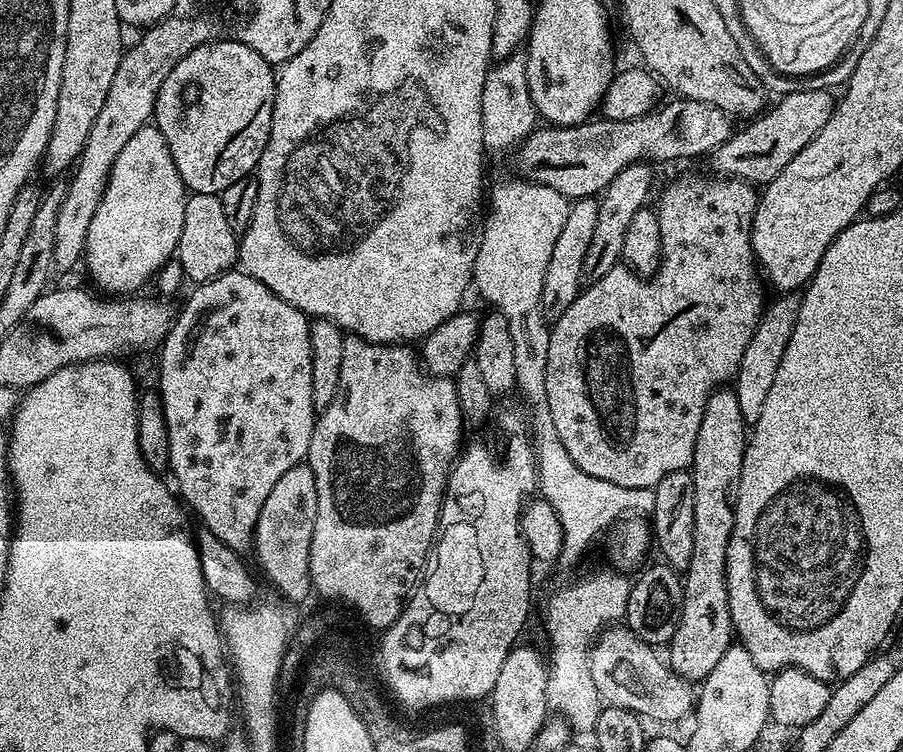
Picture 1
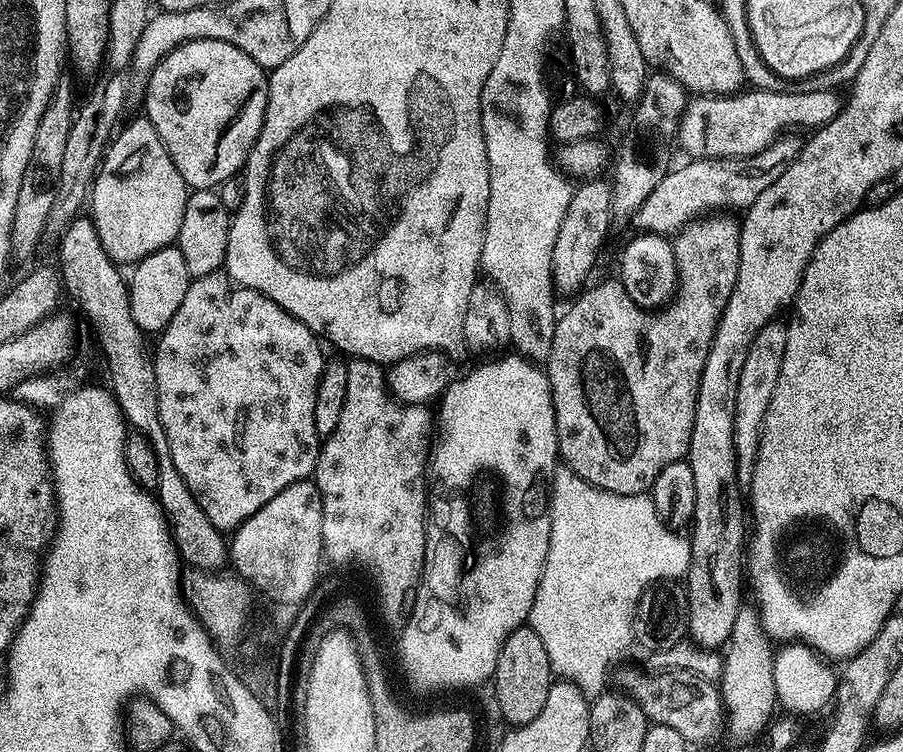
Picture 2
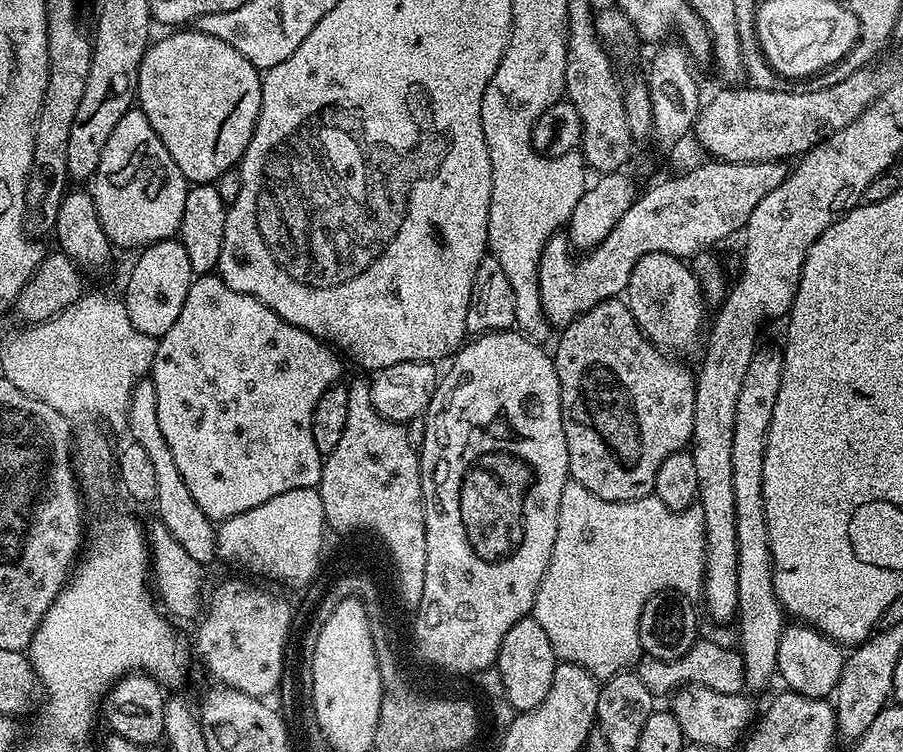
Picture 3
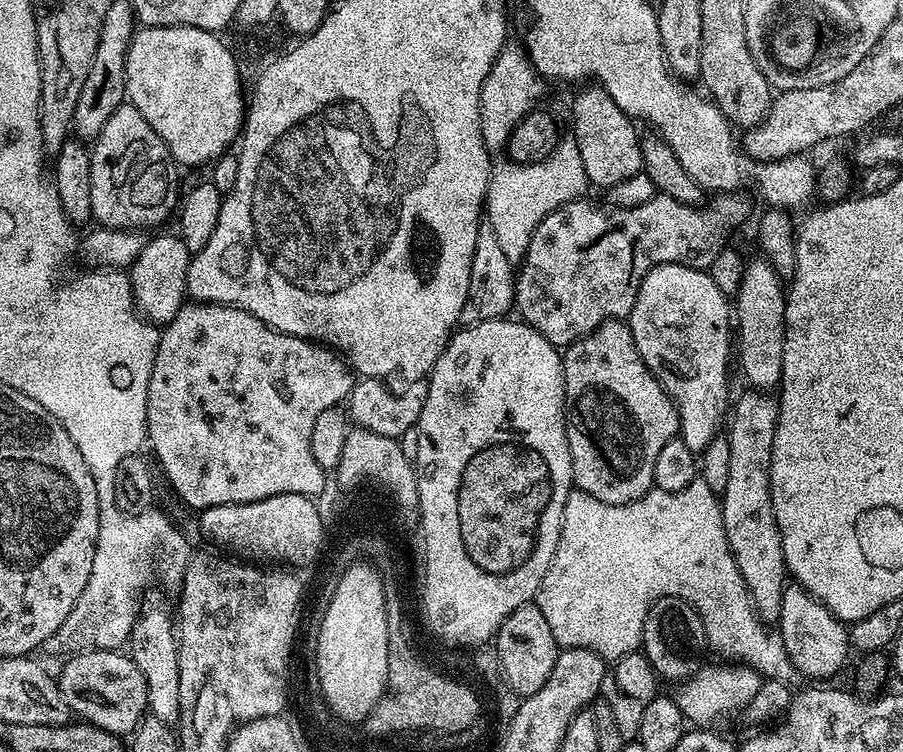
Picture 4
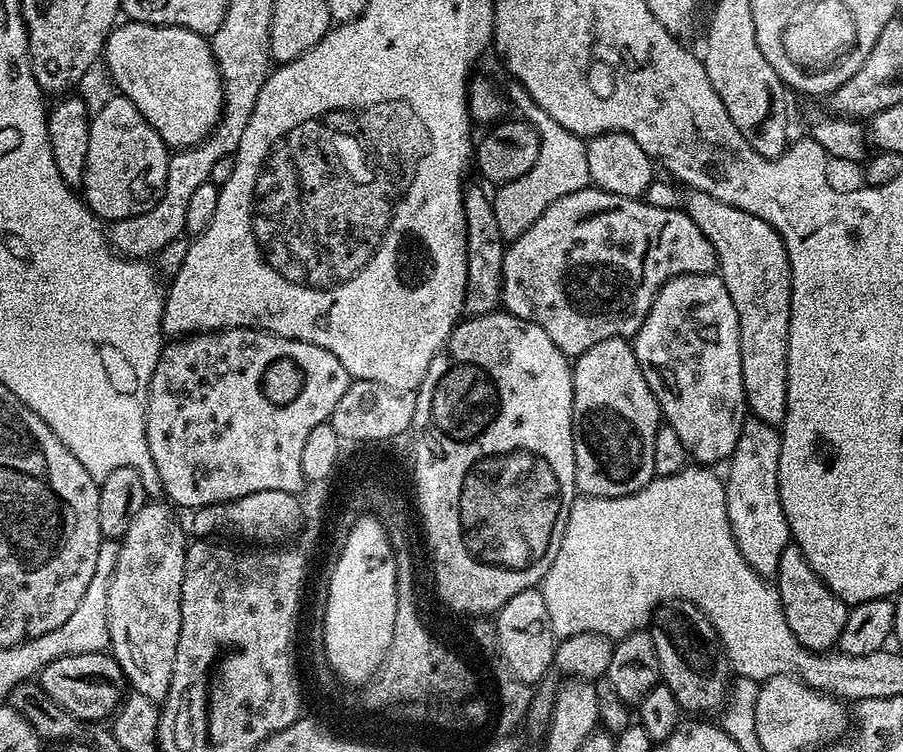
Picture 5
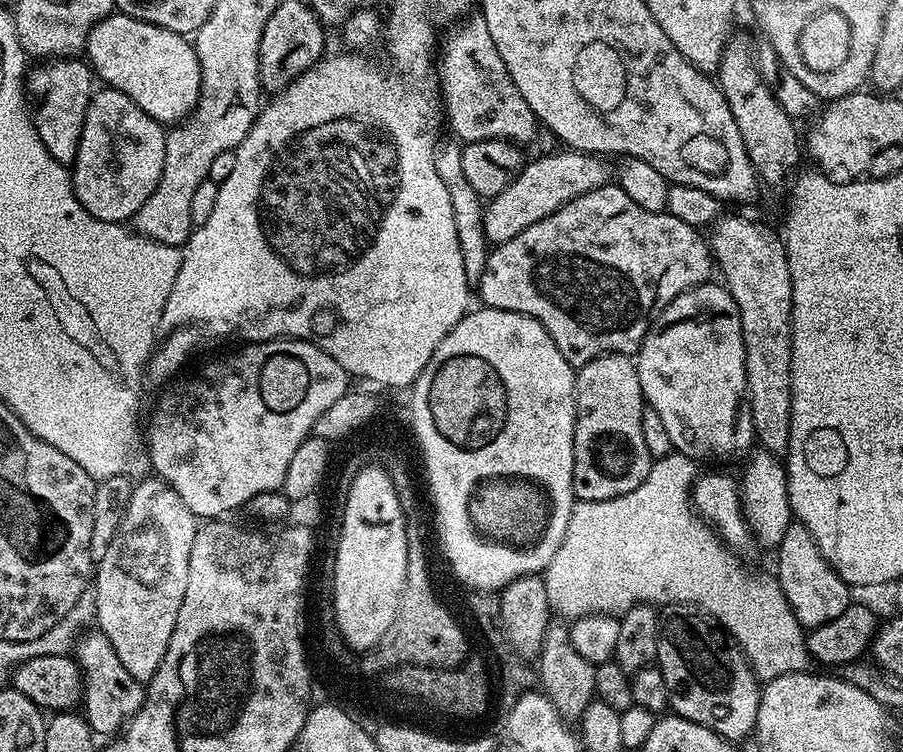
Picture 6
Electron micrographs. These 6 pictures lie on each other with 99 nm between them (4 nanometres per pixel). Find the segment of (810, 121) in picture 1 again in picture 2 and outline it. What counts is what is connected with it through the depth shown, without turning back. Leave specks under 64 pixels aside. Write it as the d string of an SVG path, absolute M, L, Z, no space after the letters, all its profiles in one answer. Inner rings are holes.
M795 135L777 136L774 143L766 146L766 150L753 156L717 160L689 159L688 164L682 165L681 168L673 167L664 175L662 182L654 186L650 198L642 202L635 223L641 224L639 227L645 232L675 234L688 221L707 210L747 210L754 202L754 198L758 198L758 194L766 190L766 186L771 186L774 178L778 178L778 174L782 174L782 170L786 170L788 163L799 154L801 141L796 141L792 136Z

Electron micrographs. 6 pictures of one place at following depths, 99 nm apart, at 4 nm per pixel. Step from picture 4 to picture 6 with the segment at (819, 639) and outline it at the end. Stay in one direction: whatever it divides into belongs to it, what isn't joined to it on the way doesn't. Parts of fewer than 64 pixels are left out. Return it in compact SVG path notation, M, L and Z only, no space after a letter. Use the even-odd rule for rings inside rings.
M794 522L786 530L782 542L774 549L776 556L776 581L782 586L782 594L786 594L786 602L790 602L790 610L794 610L794 618L798 618L801 628L811 630L838 618L842 610L854 603L853 589L822 558L822 550L818 550L818 542L806 530L806 526Z

